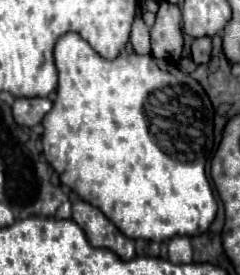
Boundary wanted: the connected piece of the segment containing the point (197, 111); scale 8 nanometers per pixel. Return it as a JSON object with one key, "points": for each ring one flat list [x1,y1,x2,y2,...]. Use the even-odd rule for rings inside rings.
{"points":[[68,32,56,42,54,58,56,58,56,68,58,68,58,92,56,92,58,98,56,98,52,110,42,120,42,126,44,126,42,146,44,146,46,160,60,174,62,184,70,186,88,204,94,204,96,208,100,208,110,218,110,222,114,222,116,228,120,232,124,232,128,238,144,238,144,240,164,242,178,234,180,236,204,234,208,230,208,226,212,224,212,220,216,218,218,204,212,194,212,186,206,178,206,152,204,152,204,144,214,144,214,110,212,110,212,104,210,104,206,92,202,92,202,86,190,74,180,72,176,64,158,60,152,54,148,54,148,56,120,54,114,60,106,60,98,52,94,52,94,48,84,38,80,38,80,34,76,34,76,32],[158,90,164,92,170,98,170,102,160,102,154,96]]}

